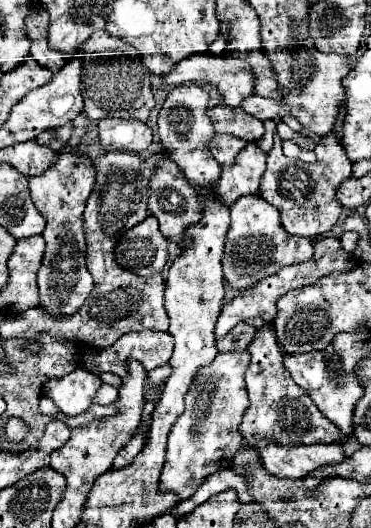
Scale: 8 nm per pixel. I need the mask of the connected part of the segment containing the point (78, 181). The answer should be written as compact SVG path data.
M65 147L59 153L57 165L53 165L47 173L29 179L31 199L47 221L47 227L43 231L47 249L43 255L41 269L37 273L39 307L57 319L73 315L85 303L93 289L93 277L85 267L83 209L95 183L95 167L91 163L91 157L87 155L81 157L85 159L85 163L77 165L77 159L79 157L73 153L73 149Z

